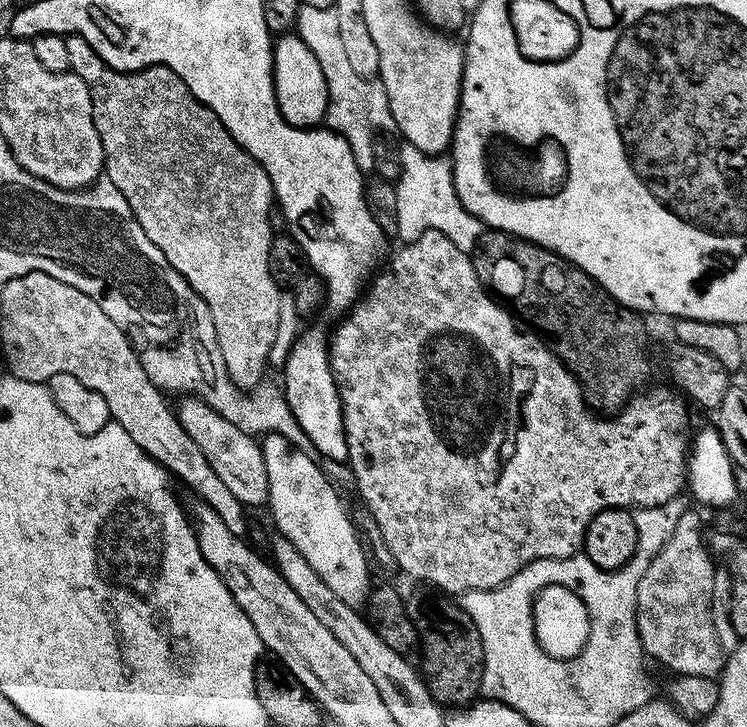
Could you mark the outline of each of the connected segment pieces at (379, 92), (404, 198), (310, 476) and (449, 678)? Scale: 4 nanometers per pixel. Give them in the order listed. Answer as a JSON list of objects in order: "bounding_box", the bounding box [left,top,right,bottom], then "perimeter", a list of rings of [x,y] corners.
[{"bounding_box":[295,2,396,171],"perimeter":[[[307,2],[301,3],[295,31],[310,51],[314,52],[319,65],[322,66],[328,94],[325,125],[346,138],[360,170],[371,171],[375,167],[373,146],[380,134],[378,132],[386,130],[393,133],[396,129],[384,84],[376,78],[362,78],[351,68],[338,31],[338,14],[335,7],[319,8],[310,6]]]},{"bounding_box":[394,143,484,253],"perimeter":[[[409,143],[403,147],[399,149],[402,174],[394,184],[398,202],[397,237],[400,242],[416,241],[426,232],[440,232],[460,250],[471,253],[479,245],[484,225],[462,206],[454,186],[452,162],[443,155],[426,154]]]},{"bounding_box":[259,432,370,609],"perimeter":[[[269,432],[259,445],[266,458],[266,478],[270,478],[267,507],[272,508],[275,531],[298,546],[298,554],[314,566],[314,574],[318,574],[318,578],[322,578],[342,602],[359,609],[367,601],[370,591],[369,557],[358,535],[357,525],[348,517],[335,486],[315,464],[317,461],[307,451],[303,452],[303,447],[291,444],[282,434]]]},{"bounding_box":[407,590,484,706],"perimeter":[[[424,590],[428,592],[407,593],[408,617],[416,622],[416,631],[420,634],[419,651],[424,651],[423,675],[430,694],[442,706],[467,706],[481,695],[480,687],[484,677],[484,647],[482,646],[482,634],[478,634],[478,626],[466,614],[463,608],[451,595],[441,594],[436,590]]]}]

